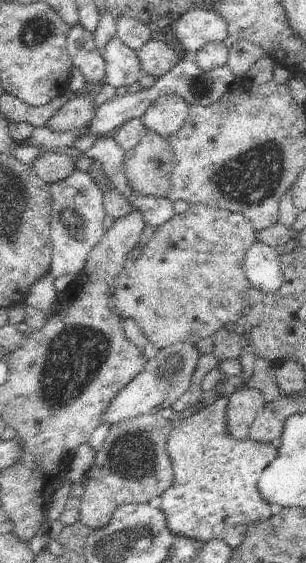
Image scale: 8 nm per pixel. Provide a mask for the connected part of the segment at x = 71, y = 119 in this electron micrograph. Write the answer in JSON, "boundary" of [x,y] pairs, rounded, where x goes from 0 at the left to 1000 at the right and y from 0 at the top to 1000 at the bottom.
{"boundary":[[[261,165],[193,192],[141,226],[183,236],[271,229],[307,210],[310,201],[304,176],[275,174]]]}

